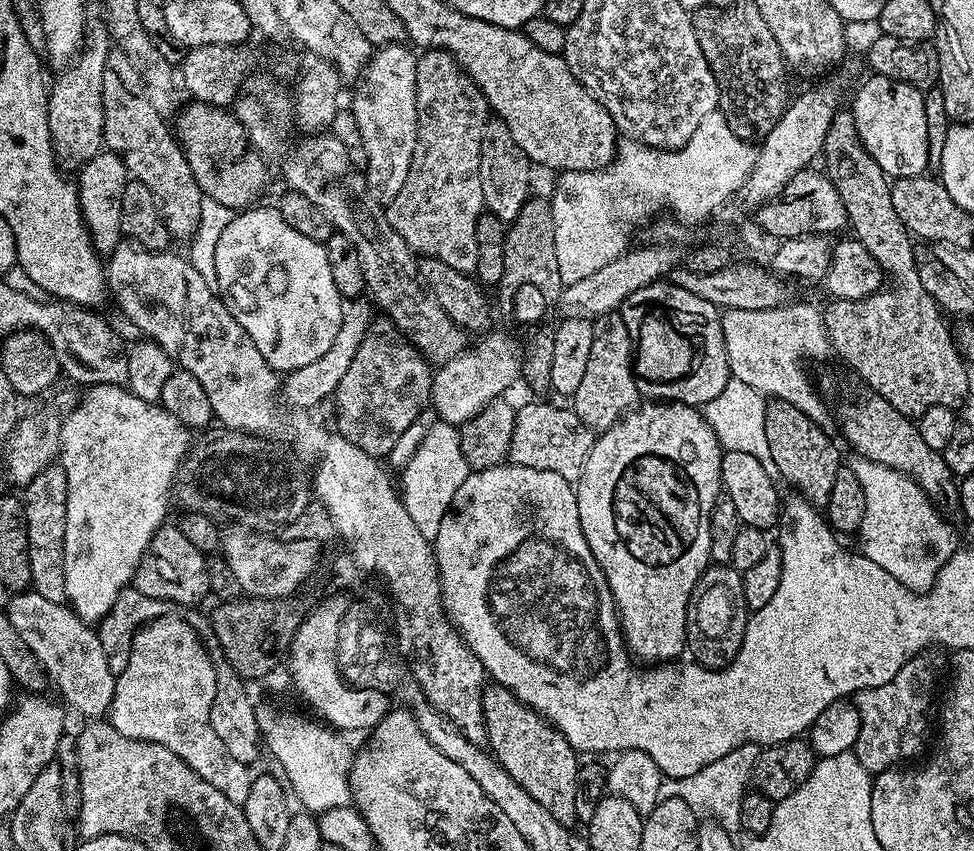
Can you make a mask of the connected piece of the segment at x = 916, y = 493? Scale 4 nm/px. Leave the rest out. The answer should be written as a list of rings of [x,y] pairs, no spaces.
[[[853,455],[851,459],[854,475],[866,494],[866,518],[862,518],[858,533],[859,551],[911,592],[927,593],[942,566],[956,552],[955,530],[940,517],[941,509],[905,472],[865,456]]]

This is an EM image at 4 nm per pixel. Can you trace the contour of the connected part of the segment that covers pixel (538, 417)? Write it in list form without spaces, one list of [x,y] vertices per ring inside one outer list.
[[[524,404],[516,408],[514,434],[510,438],[507,459],[518,466],[530,466],[534,470],[550,470],[550,474],[558,474],[570,482],[579,480],[586,466],[586,458],[590,458],[590,450],[594,446],[597,433],[592,431],[571,407],[559,408],[556,404]]]

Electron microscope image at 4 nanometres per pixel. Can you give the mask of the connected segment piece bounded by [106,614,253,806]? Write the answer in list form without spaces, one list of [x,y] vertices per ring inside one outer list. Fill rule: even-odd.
[[[165,614],[149,620],[132,636],[132,653],[126,670],[119,673],[114,686],[112,707],[107,719],[126,738],[149,740],[174,750],[198,778],[222,790],[230,802],[243,805],[250,794],[253,773],[249,765],[238,762],[214,734],[210,710],[216,689],[216,664],[208,657],[200,636],[184,620]]]

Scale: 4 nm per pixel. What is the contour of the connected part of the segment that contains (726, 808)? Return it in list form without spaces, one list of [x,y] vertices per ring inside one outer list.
[[[744,743],[689,778],[670,778],[663,775],[658,786],[658,798],[660,801],[666,798],[682,798],[688,806],[715,820],[727,832],[739,833],[741,831],[742,798],[748,791],[753,768],[761,751],[759,744]]]

